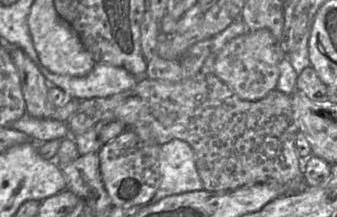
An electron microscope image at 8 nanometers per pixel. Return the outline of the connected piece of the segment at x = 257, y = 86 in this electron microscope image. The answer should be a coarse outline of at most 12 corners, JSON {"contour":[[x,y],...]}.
{"contour":[[248,30],[217,53],[214,74],[240,99],[276,89],[283,42]]}

